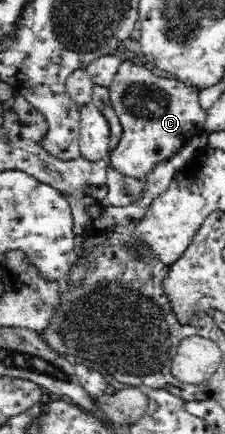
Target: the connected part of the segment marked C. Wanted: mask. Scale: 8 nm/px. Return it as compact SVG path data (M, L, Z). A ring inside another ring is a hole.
M129 58L120 65L114 82L109 86L110 100L124 127L124 134L118 146L111 152L111 161L122 174L140 179L157 162L174 154L176 148L184 146L192 136L205 132L203 124L206 118L204 109L198 104L198 92L194 88L176 80L153 75L147 64L141 66Z

